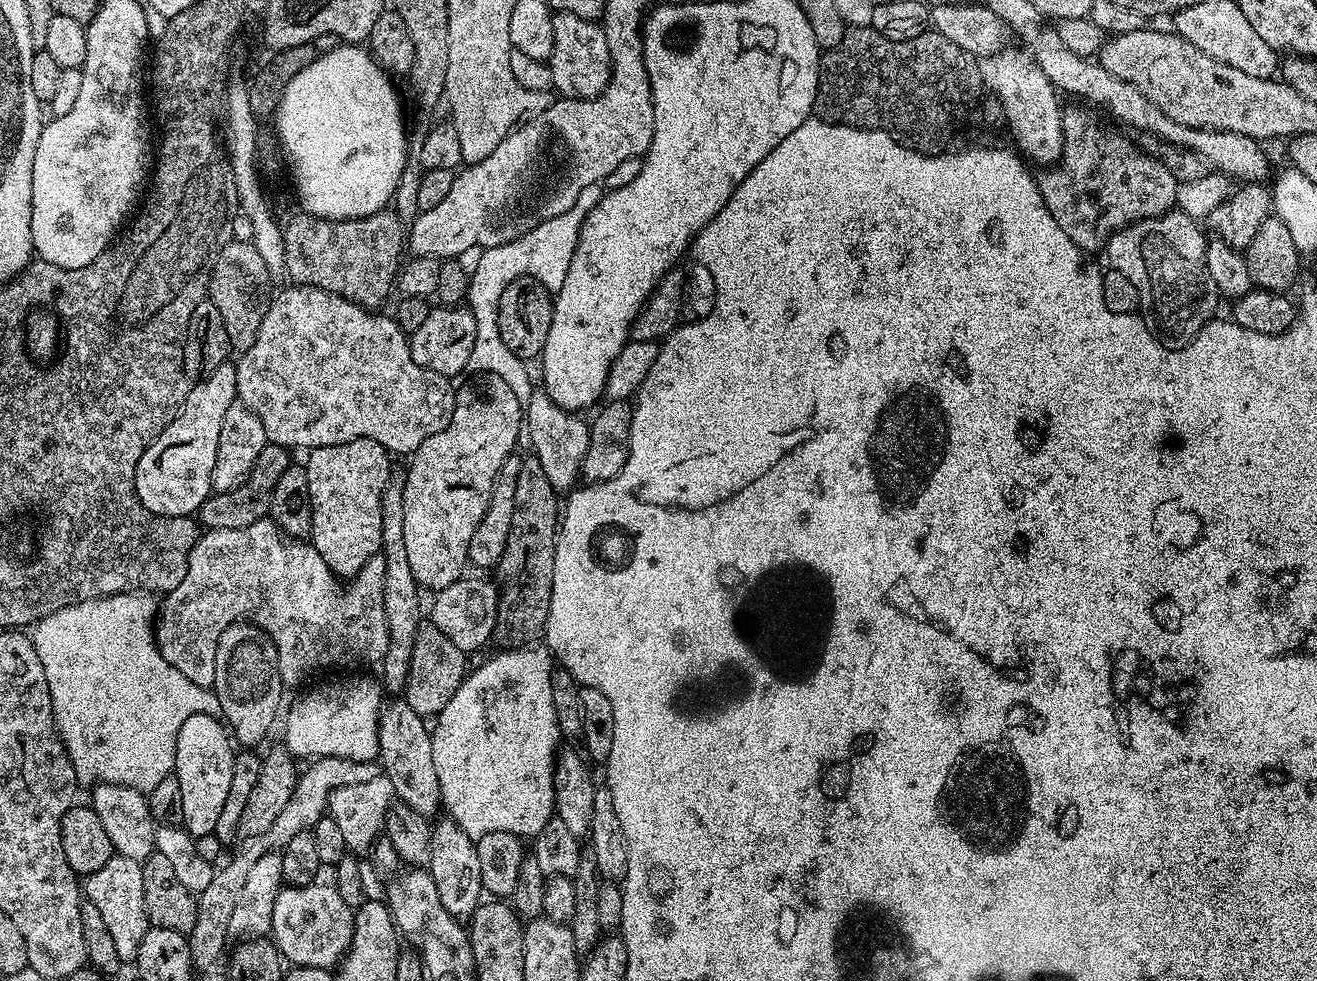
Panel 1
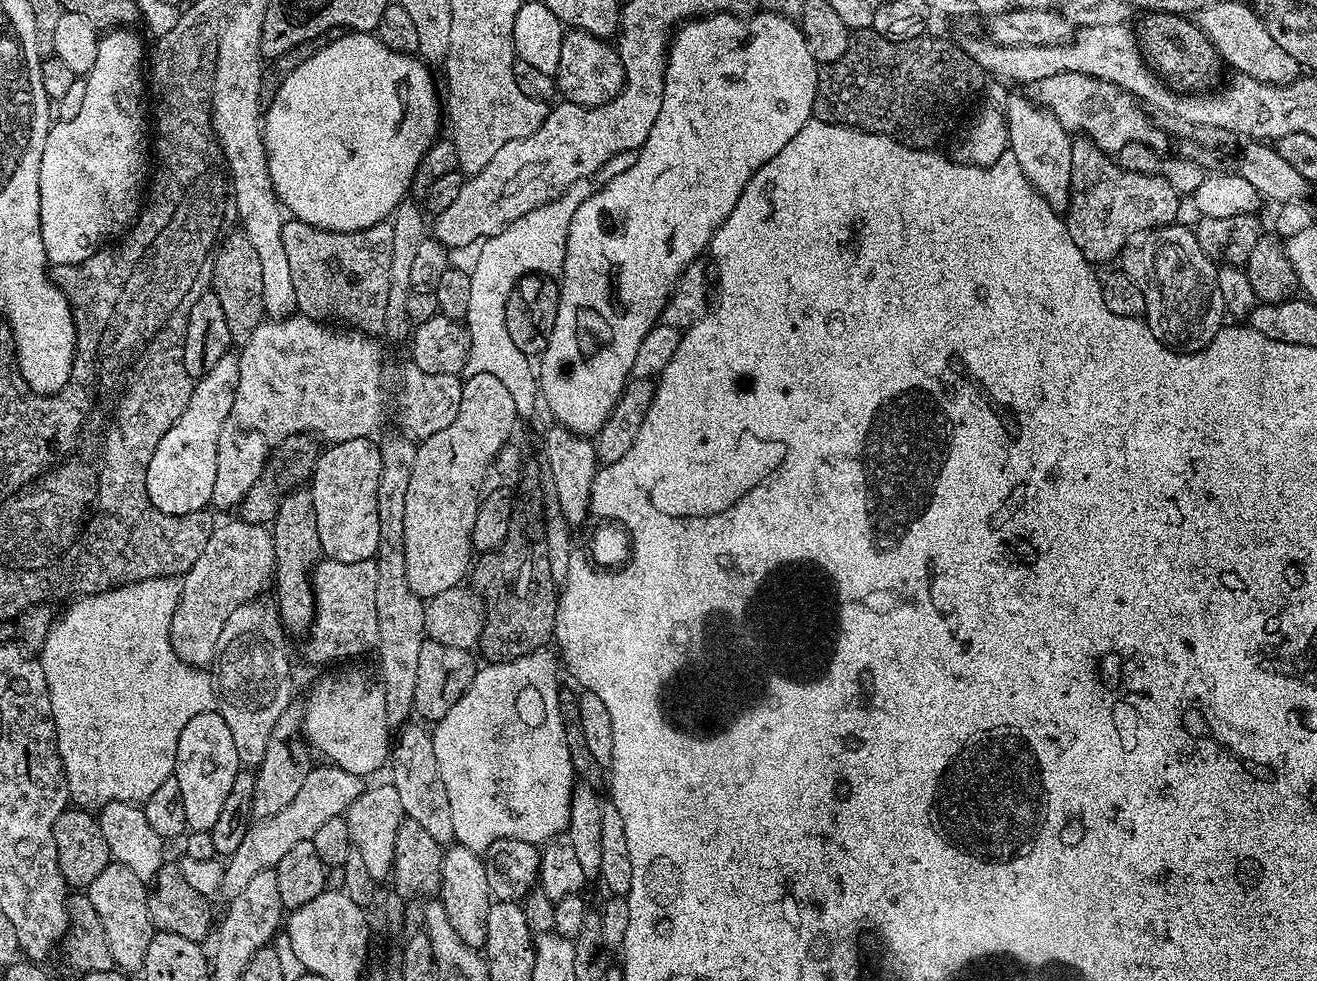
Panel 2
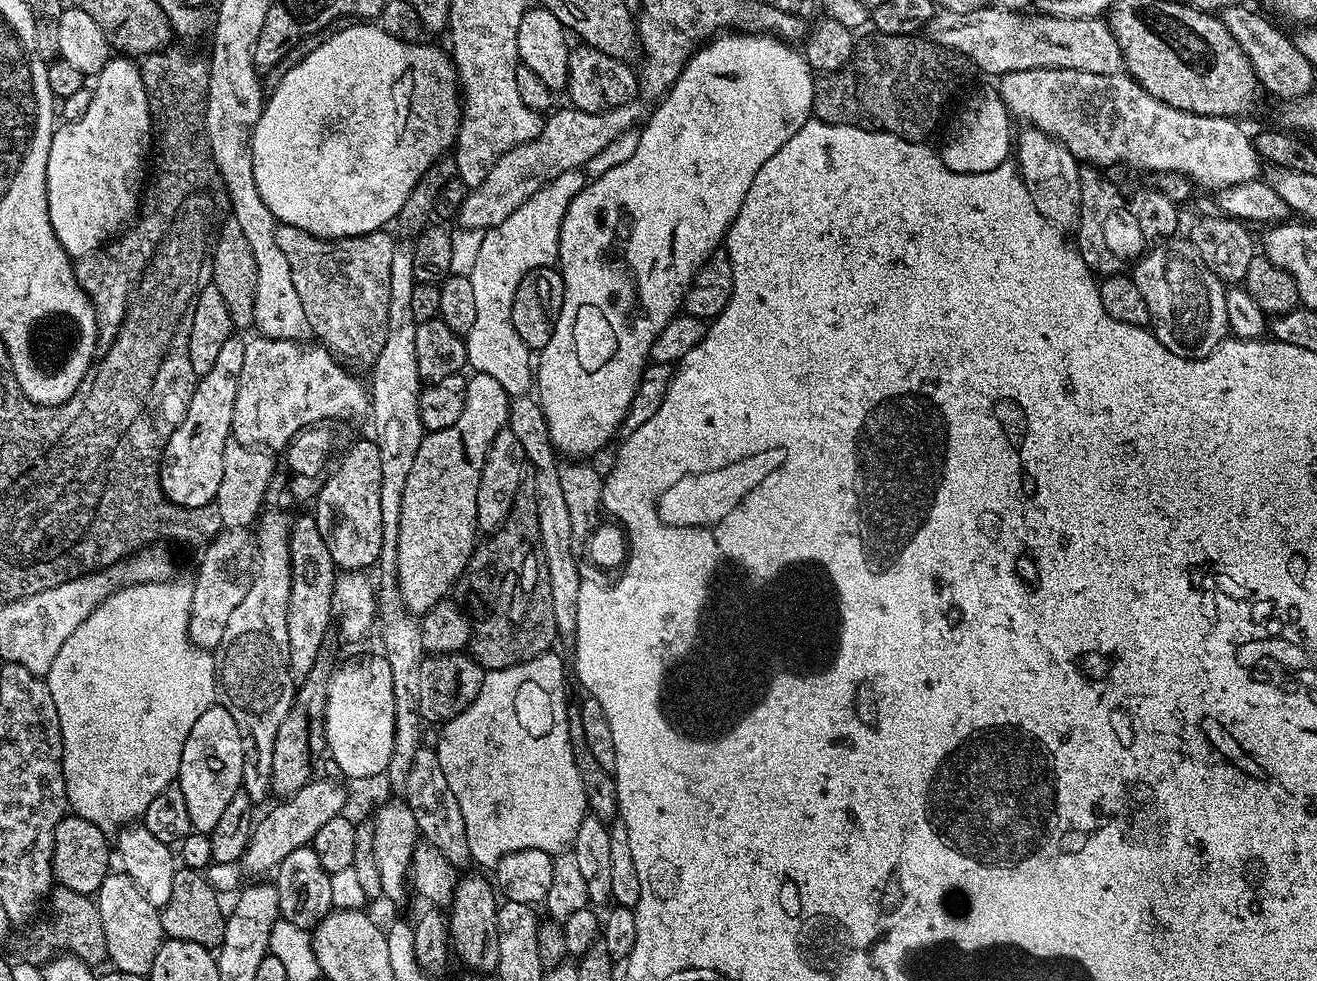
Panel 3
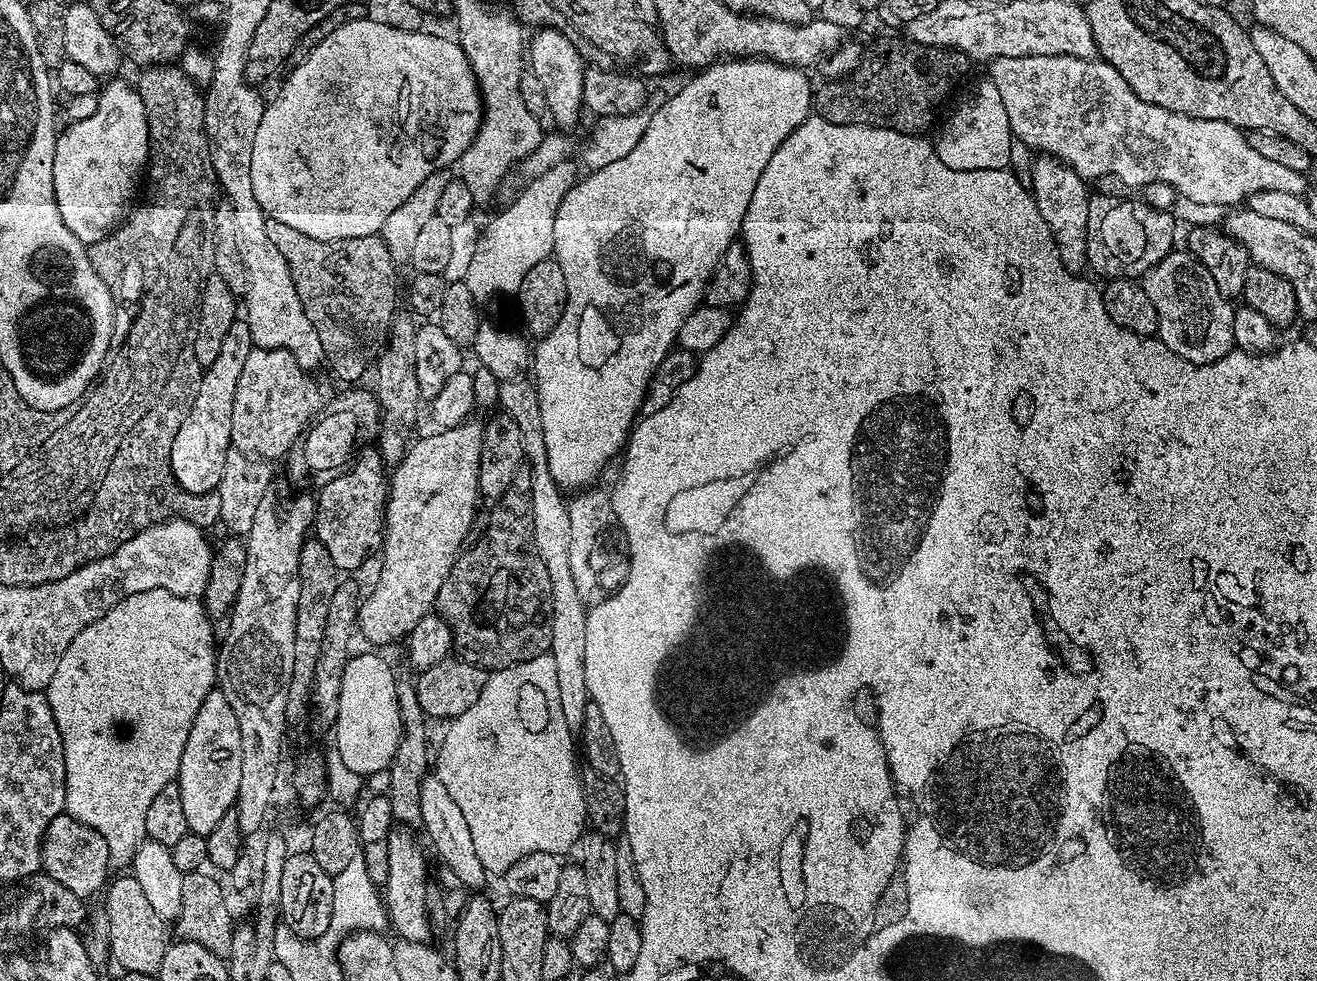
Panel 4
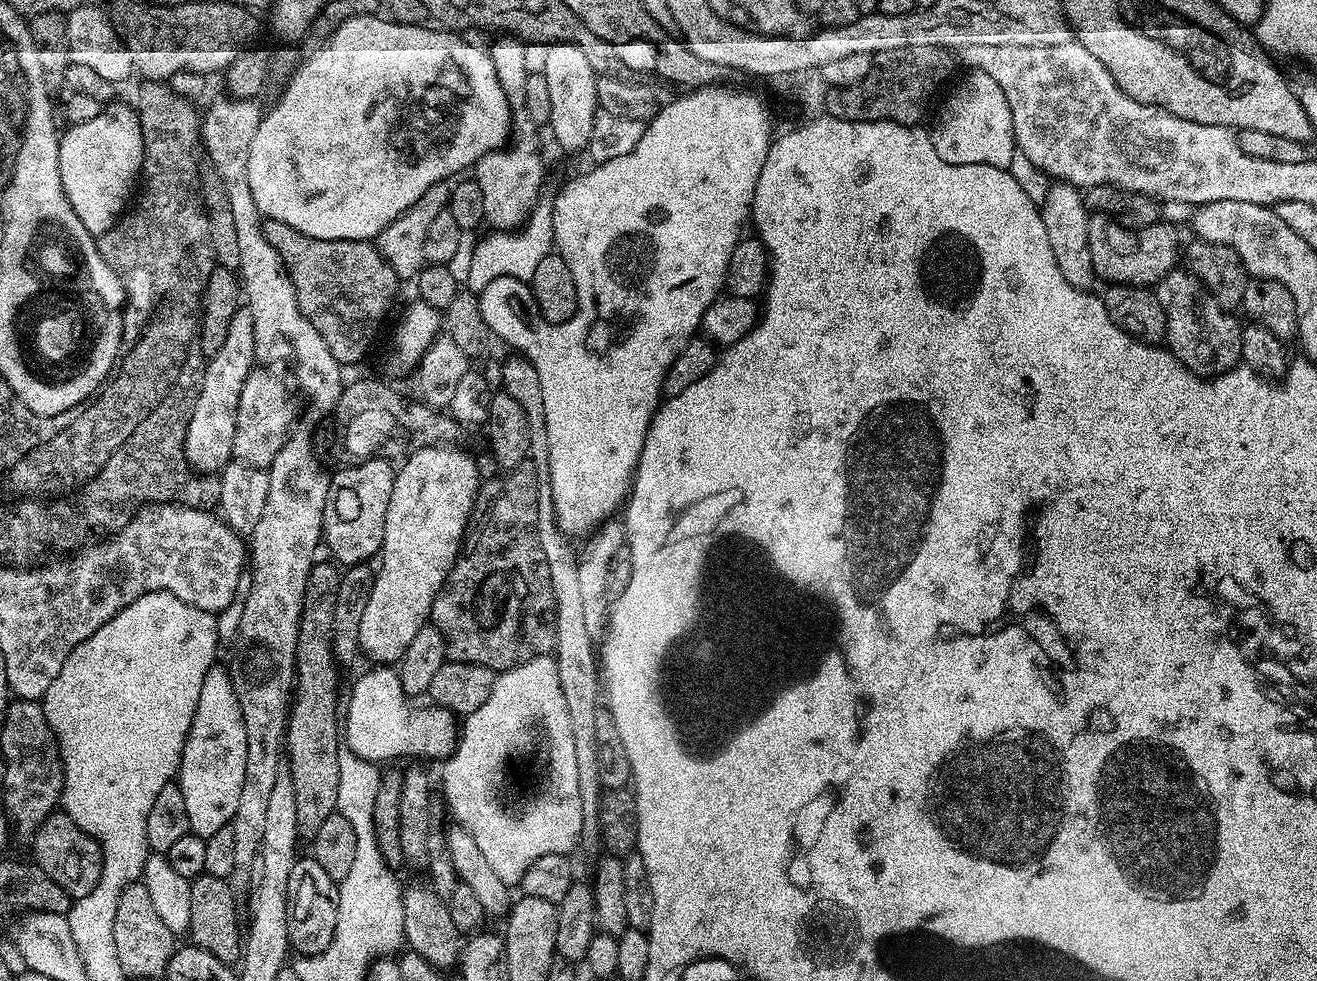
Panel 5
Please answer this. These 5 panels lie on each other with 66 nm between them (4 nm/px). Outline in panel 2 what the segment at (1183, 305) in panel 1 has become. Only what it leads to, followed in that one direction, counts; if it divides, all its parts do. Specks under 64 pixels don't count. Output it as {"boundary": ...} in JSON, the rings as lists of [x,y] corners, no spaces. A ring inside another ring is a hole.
{"boundary":[[[1167,224],[1131,237],[1118,264],[1142,290],[1142,298],[1146,298],[1143,319],[1163,347],[1177,354],[1200,352],[1218,335],[1226,313],[1222,294],[1218,294],[1217,265],[1198,246],[1195,231],[1189,225]]]}

